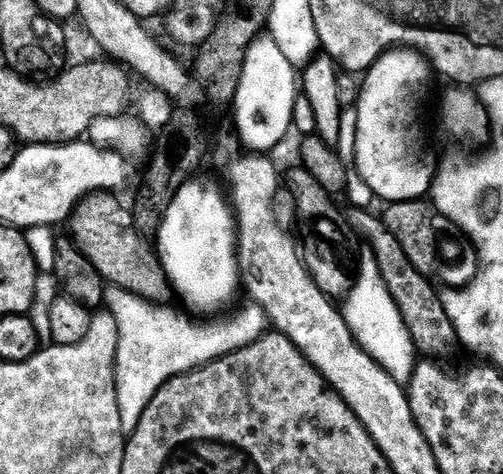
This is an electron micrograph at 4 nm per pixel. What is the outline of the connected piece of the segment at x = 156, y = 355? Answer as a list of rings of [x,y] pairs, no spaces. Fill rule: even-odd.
[[[110,285],[104,291],[104,307],[117,322],[119,334],[115,389],[124,433],[129,434],[136,428],[141,414],[165,381],[200,364],[208,364],[227,356],[264,335],[269,322],[264,309],[256,304],[249,306],[235,322],[225,326],[195,328],[169,306],[153,305],[115,285]]]

